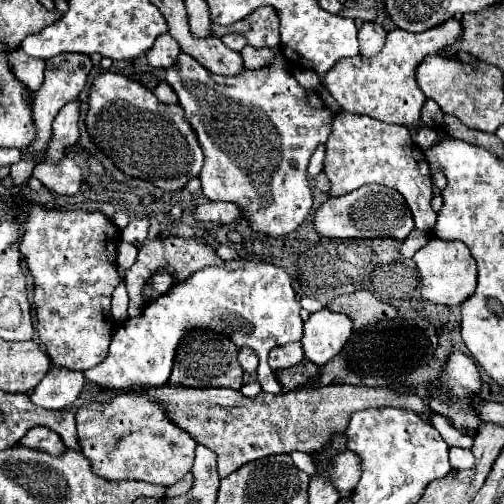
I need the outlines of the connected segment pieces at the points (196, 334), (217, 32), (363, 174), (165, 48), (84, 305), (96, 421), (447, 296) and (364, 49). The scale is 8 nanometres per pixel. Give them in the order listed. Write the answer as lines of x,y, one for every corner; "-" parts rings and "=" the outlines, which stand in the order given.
194,328
178,344
168,384
180,384
180,386
190,386
190,388
224,386
224,388
240,390
242,374
244,370
238,364
238,346
228,336
222,336
214,330
210,332
208,328
=
262,6
258,10
254,10
252,14
248,14
244,20
238,20
236,24
228,26
228,28
218,28
214,24
214,36
224,36
228,32
236,32
242,34
250,46
256,48
278,48
280,46
280,34
278,34
278,14
274,8
270,6
=
338,112
332,124
332,134
326,142
324,172
330,178
332,196
348,194
350,190
356,190
370,182
384,184
398,190
406,198
418,230
430,232
436,224
436,212
430,208
432,200
430,168
428,162
424,160
422,148
418,148
412,142
410,130
406,126
392,126
364,114
=
164,34
164,36
158,36
156,44
146,54
146,58
148,58
148,64
152,64
154,68
170,68
172,64
176,64
176,56
180,52
182,50
178,42
170,34
=
32,206
20,250
36,280
38,334
54,366
88,370
106,358
116,328
110,309
112,290
120,282
116,272
118,240
118,230
102,212
56,212
=
122,392
106,402
88,402
80,406
76,412
76,428
78,433
78,444
80,452
90,460
92,472
98,478
104,480
142,480
150,484
162,484
172,486
176,484
184,474
190,472
194,464
194,448
196,440
176,426
164,408
164,404
158,398
148,396
148,392
=
430,238
430,242
414,254
414,262
422,280
422,296
434,304
460,306
476,290
476,262
462,242
=
364,22
362,28
358,30
358,40
360,40
360,54
362,56
376,56
378,52
382,52
384,44
386,44
386,30
384,26
376,24
376,22

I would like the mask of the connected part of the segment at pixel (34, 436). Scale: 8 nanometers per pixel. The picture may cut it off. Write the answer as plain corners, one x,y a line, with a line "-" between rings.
32,428
24,434
24,438
20,440
22,448
28,450
38,450
38,452
46,452
52,456
62,456
66,446
60,440
60,436
48,428

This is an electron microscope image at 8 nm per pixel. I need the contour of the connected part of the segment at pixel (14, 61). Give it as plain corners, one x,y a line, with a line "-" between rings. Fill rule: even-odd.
16,48
8,54
8,64
10,64
10,70
16,74
16,78
24,80
24,84
28,84
32,92
40,88
44,80
44,68
46,68
44,60
28,58
20,48

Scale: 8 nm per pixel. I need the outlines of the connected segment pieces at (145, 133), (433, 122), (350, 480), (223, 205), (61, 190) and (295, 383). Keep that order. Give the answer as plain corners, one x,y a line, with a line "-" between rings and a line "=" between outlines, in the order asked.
102,72
88,92
86,130
94,146
126,176
142,178
166,192
180,192
202,170
202,150
180,104
162,104
148,88
128,76
=
426,100
422,108
422,121
428,127
440,128
444,124
444,113
433,100
=
344,450
336,456
334,460
334,468
330,470
332,482
336,484
336,488
340,490
342,498
350,498
350,492
356,488
358,480
360,480
360,456
356,452
=
206,202
206,204
198,204
192,210
192,216
198,222
230,224
236,218
240,218
240,210
236,208
236,204
228,204
228,202
=
64,158
58,166
38,164
34,168
34,178
38,178
48,190
56,194
74,196
80,190
82,172
80,172
80,166
72,158
=
302,360
300,364
292,366
292,368
284,368
284,370
276,370
276,378
282,384
282,390
294,390
304,386
308,380
312,380
318,372
318,366
312,364
310,360

